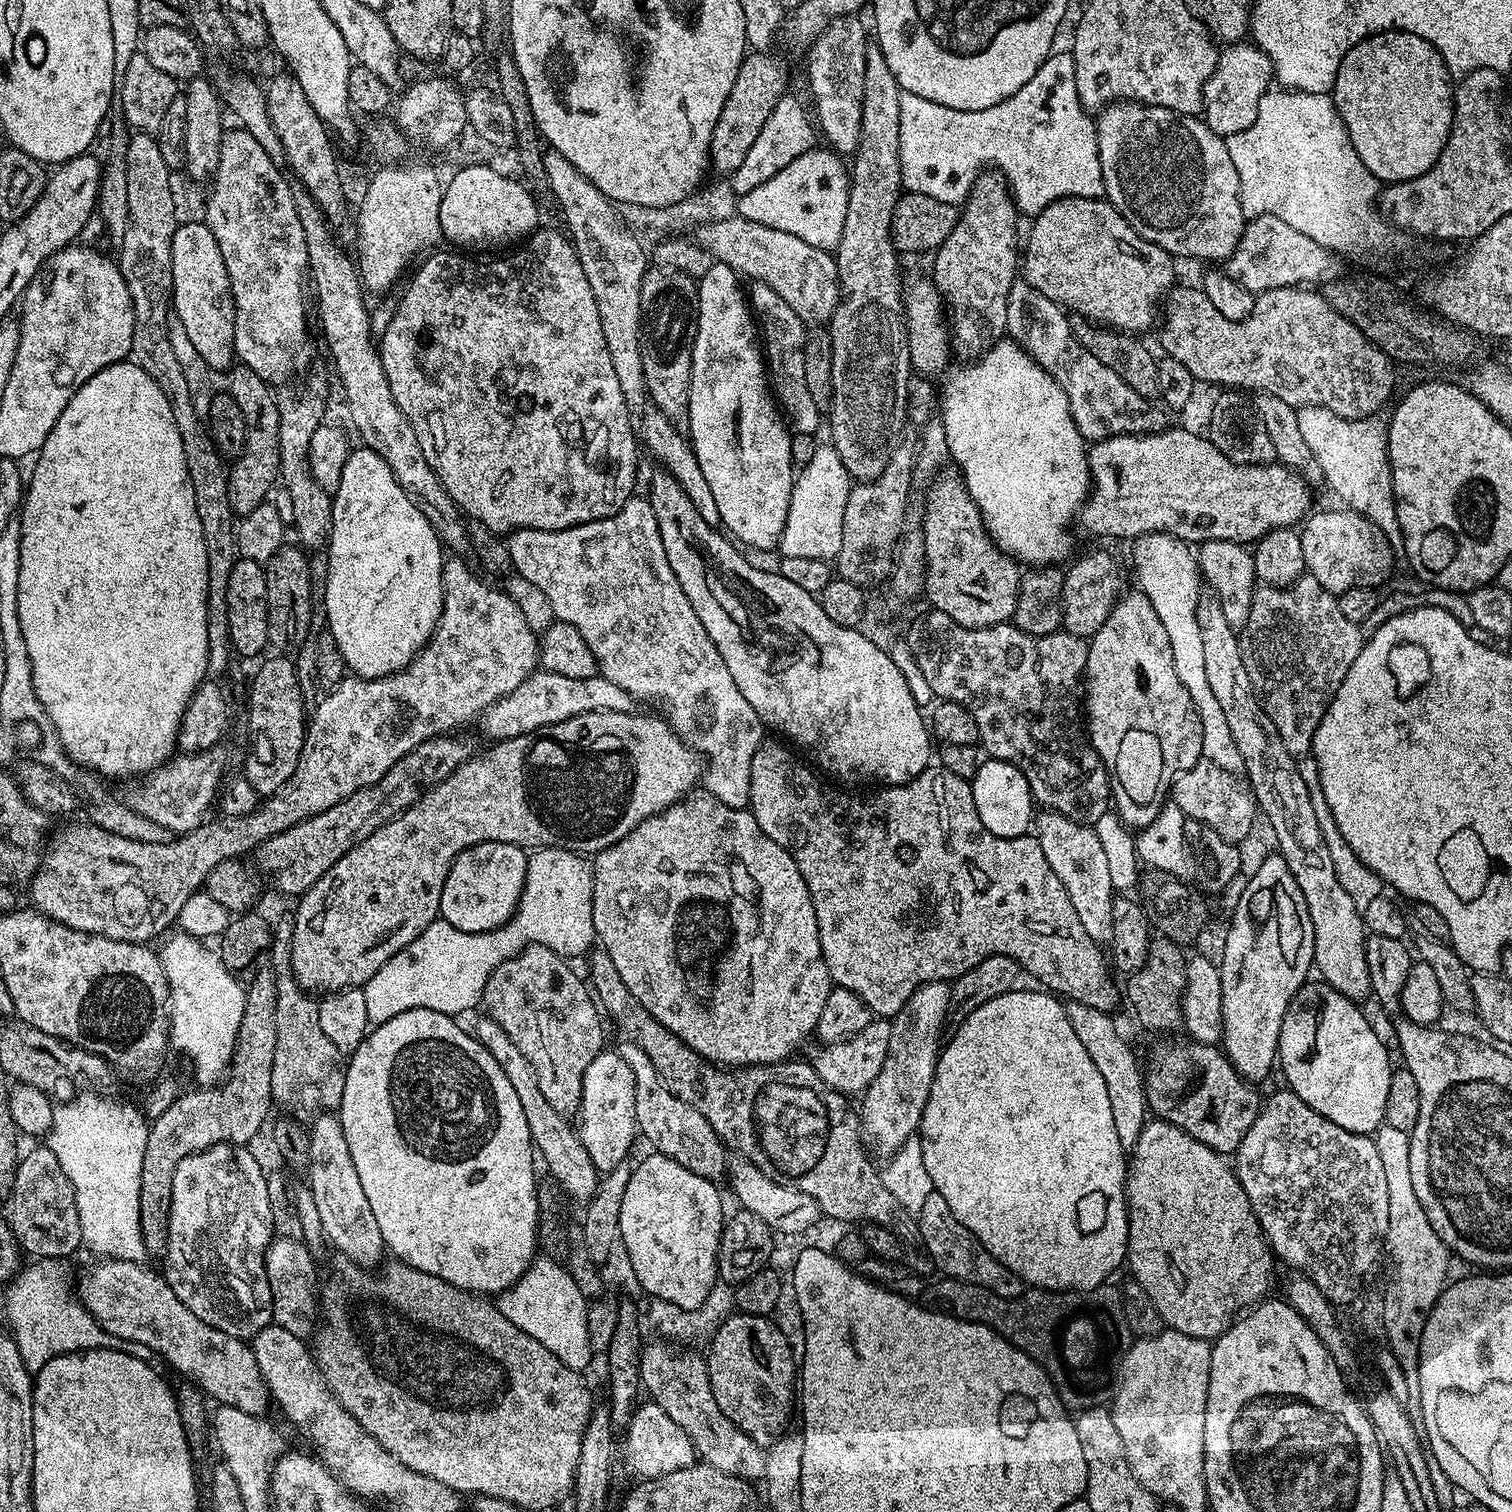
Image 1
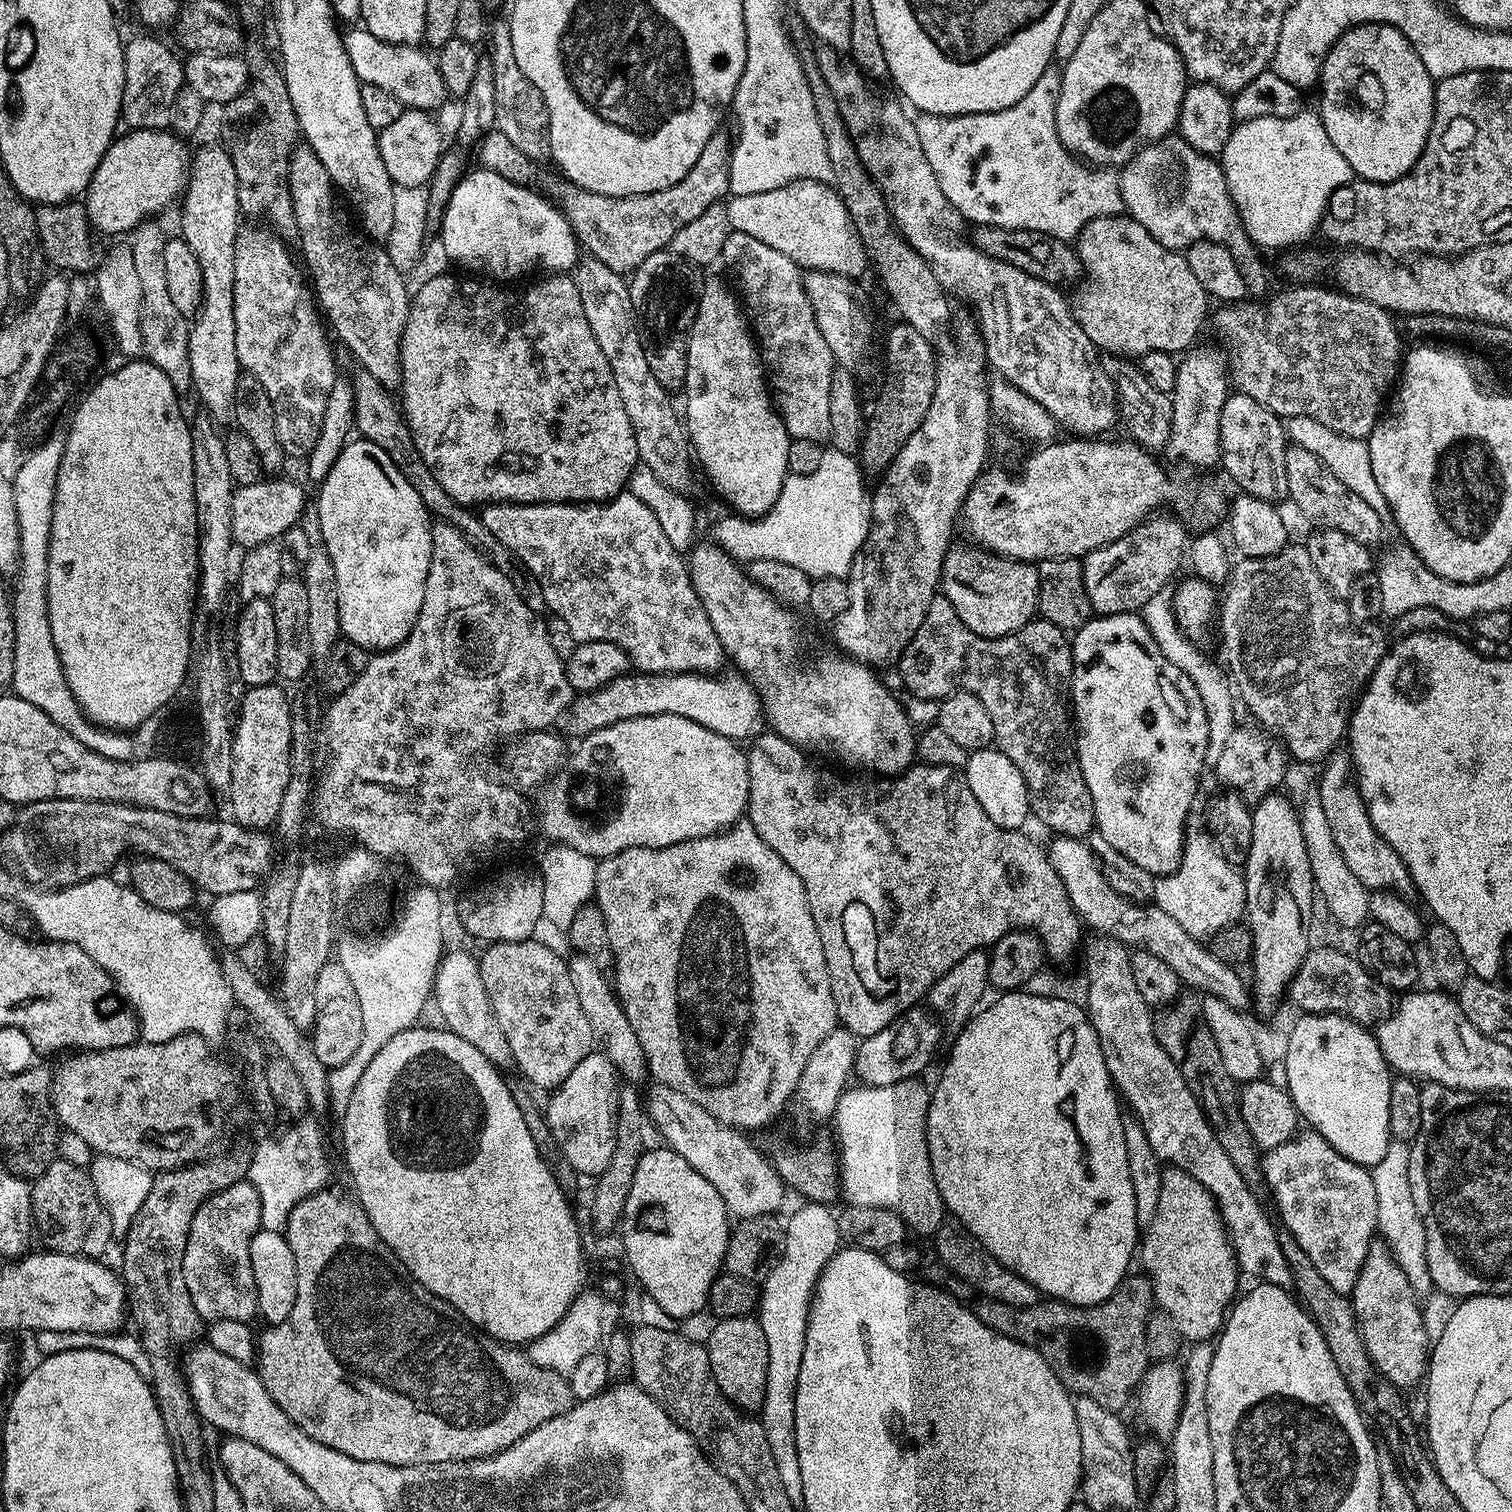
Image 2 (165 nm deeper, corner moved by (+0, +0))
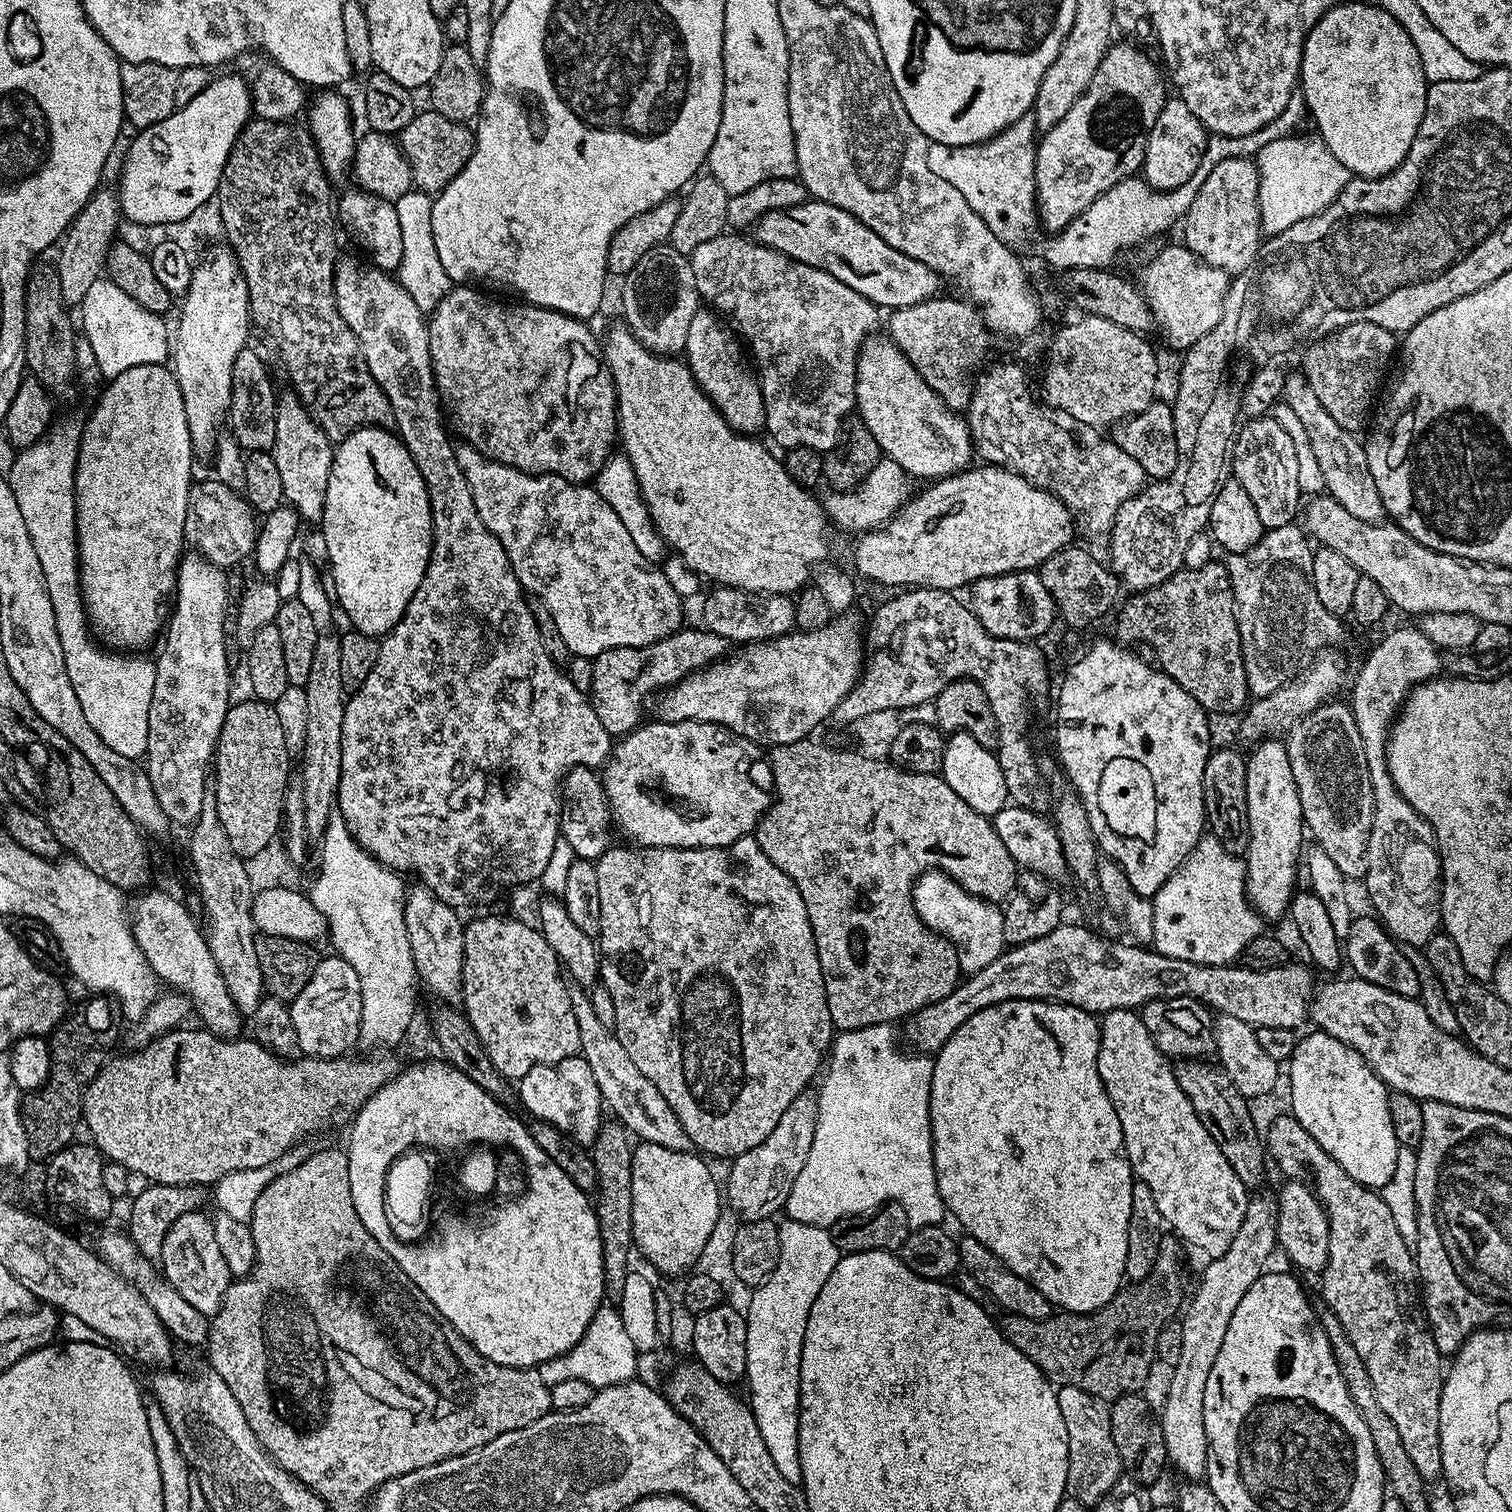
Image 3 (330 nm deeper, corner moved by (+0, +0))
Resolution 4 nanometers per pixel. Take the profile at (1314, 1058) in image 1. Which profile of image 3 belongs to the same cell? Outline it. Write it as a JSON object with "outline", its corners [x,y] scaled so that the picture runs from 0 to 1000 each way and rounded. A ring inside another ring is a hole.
{"outline":[[[868,681],[866,685],[860,685],[858,687],[857,693],[851,704],[851,714],[851,712],[852,717],[854,719],[854,737],[866,750],[866,753],[869,753],[869,755],[872,755],[872,758],[874,758],[874,761],[877,761],[877,763],[880,763],[880,766],[882,766],[882,769],[885,769],[885,771],[888,771],[888,774],[896,779],[896,782],[908,787],[914,787],[917,782],[919,782],[919,776],[922,776],[927,759],[923,756],[920,745],[918,718],[910,711],[898,694],[872,681]]]}

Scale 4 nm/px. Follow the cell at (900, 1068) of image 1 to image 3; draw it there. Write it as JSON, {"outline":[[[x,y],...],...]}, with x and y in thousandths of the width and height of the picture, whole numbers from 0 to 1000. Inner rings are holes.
{"outline":[[[621,575],[609,577],[603,585],[603,599],[612,613],[624,619],[632,627],[636,644],[649,642],[665,629],[663,618],[663,603],[657,596],[640,590],[630,579]]]}

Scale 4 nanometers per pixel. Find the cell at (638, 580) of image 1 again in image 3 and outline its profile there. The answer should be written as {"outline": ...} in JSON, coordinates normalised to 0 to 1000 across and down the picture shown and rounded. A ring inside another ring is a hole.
{"outline":[[[309,292],[305,293],[305,294],[302,296],[303,308],[306,308],[306,311],[308,313],[308,319],[311,321],[311,327],[313,327],[313,335],[316,337],[316,343],[319,343],[321,351],[324,353],[327,353],[327,356],[329,356],[329,358],[332,358],[332,364],[335,364],[335,369],[337,369],[337,374],[340,377],[345,389],[347,390],[347,392],[358,397],[361,401],[361,403],[364,403],[364,407],[369,414],[369,419],[372,419],[372,423],[374,424],[376,431],[379,435],[390,434],[393,435],[404,429],[430,427],[433,425],[439,423],[441,421],[444,421],[446,418],[450,417],[451,413],[453,412],[453,411],[452,411],[452,402],[450,400],[452,399],[451,395],[447,392],[446,388],[443,388],[443,385],[440,385],[440,380],[438,375],[429,371],[425,368],[421,361],[419,361],[419,358],[417,356],[417,353],[414,351],[413,346],[409,343],[406,337],[403,336],[403,333],[396,328],[394,322],[390,321],[388,319],[379,320],[378,318],[374,316],[364,315],[362,312],[356,313],[346,312],[334,307],[330,307],[328,304],[323,304],[315,296],[312,296]]]}

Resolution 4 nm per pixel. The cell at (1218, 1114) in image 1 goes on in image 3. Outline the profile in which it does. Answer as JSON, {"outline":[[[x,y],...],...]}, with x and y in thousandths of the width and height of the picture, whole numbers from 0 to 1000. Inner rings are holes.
{"outline":[[[850,737],[837,746],[837,762],[841,767],[852,777],[853,781],[864,783],[870,789],[878,803],[878,831],[878,837],[873,843],[874,846],[874,857],[878,867],[882,868],[890,880],[894,890],[898,896],[901,896],[903,907],[909,917],[909,922],[911,930],[917,933],[917,938],[922,940],[925,945],[925,951],[927,951],[927,956],[930,956],[930,962],[935,967],[935,972],[943,980],[953,978],[954,959],[952,958],[952,923],[955,916],[955,900],[954,895],[948,886],[942,882],[942,875],[935,866],[935,856],[934,850],[934,836],[927,823],[927,816],[925,816],[925,810],[922,809],[919,799],[917,798],[915,790],[912,788],[904,786],[902,783],[896,782],[869,753],[862,746],[856,738]]]}

